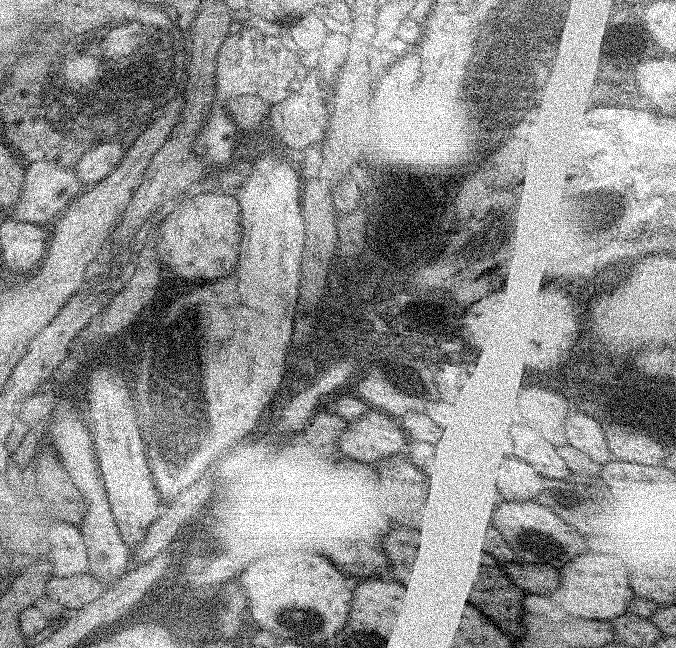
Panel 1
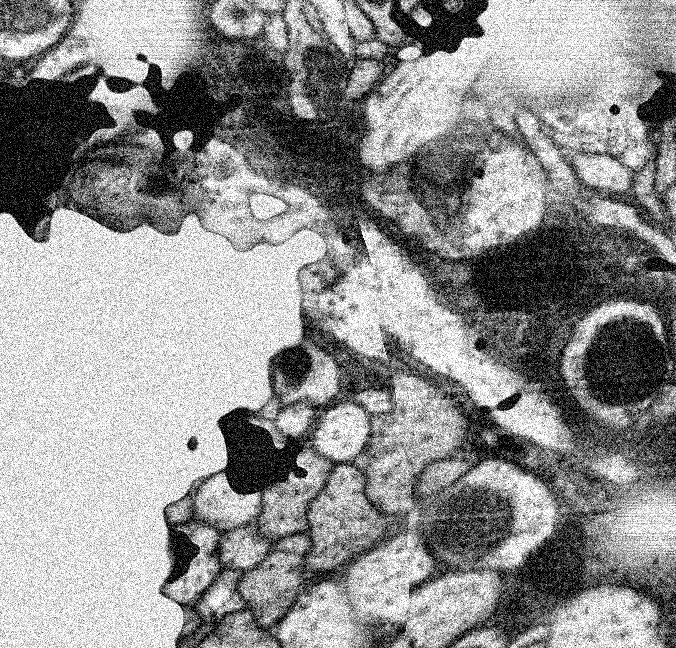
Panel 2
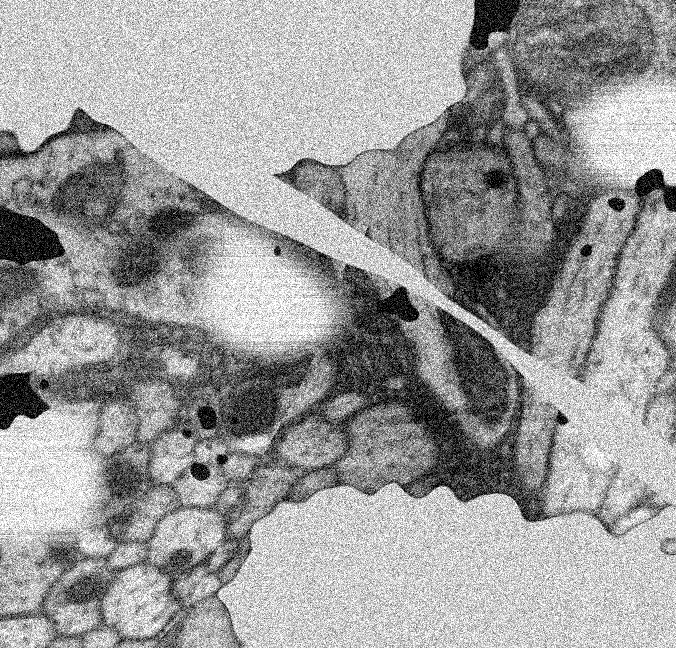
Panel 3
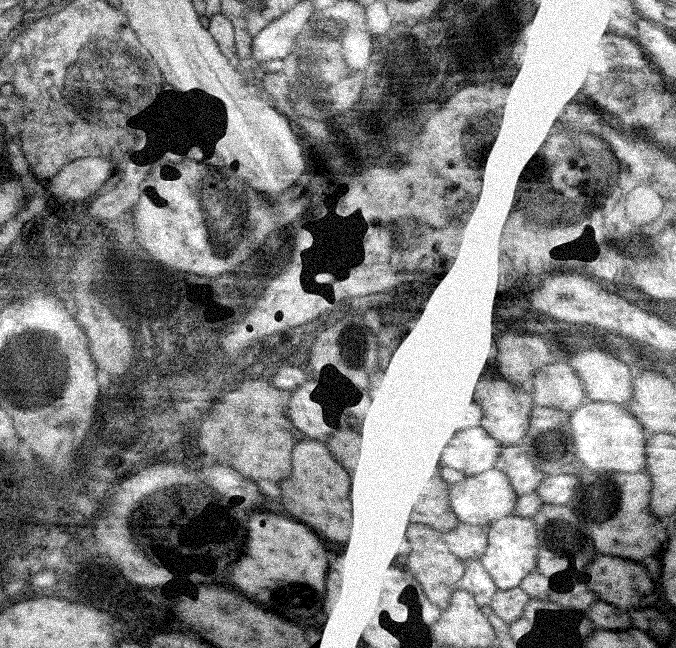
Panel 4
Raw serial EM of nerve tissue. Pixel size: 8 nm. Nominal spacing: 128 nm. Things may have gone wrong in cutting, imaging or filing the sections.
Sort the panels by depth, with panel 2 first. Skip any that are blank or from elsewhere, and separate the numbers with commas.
2, 4, 3, 1

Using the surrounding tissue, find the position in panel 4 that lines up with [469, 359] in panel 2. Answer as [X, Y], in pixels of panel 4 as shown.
[188, 363]

